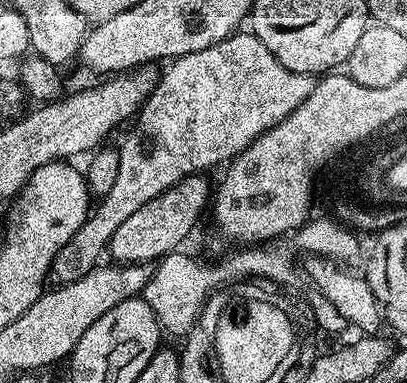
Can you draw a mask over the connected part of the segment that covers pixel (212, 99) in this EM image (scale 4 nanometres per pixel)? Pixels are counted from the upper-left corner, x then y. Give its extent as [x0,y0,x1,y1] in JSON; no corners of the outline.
[51,30,315,285]

